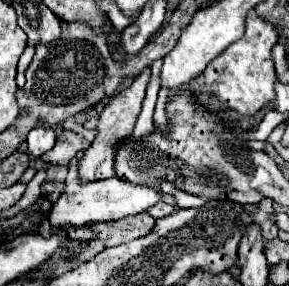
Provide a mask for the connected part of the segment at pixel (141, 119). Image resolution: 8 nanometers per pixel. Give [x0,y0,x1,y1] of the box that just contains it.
[132,60,162,138]

